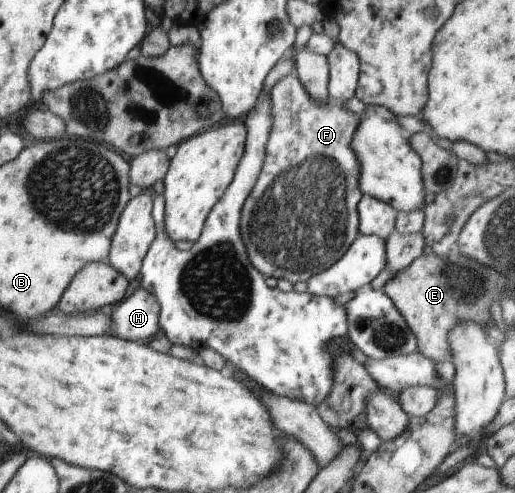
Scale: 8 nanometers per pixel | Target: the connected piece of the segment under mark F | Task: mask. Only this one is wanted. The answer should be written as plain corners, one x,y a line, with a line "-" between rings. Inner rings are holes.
296,73
281,78
272,87
271,101
273,102
271,133
266,145
266,154
260,176
256,179
252,192
248,195
241,212
240,232
242,240
248,251
249,259
266,278
273,276
277,279
284,278
295,283
306,283
307,280
327,268
330,268
337,260
340,260
352,241
359,235
359,214
358,203
364,196
359,187
360,163
356,158
356,153
351,146
351,138
359,125
359,116
346,110
344,104
333,102
332,100
324,105
315,103
308,94
304,85
300,82

